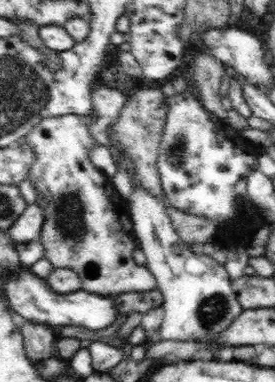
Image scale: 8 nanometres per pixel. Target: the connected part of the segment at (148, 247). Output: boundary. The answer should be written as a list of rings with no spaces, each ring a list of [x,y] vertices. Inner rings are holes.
[[[133,187],[126,209],[129,211],[130,219],[133,223],[133,234],[139,239],[140,247],[145,253],[145,266],[155,276],[157,289],[164,297],[164,319],[158,332],[152,336],[156,339],[173,340],[176,342],[196,341],[209,343],[221,332],[225,331],[229,325],[233,325],[235,319],[243,313],[243,308],[241,308],[235,292],[231,288],[231,279],[228,278],[224,266],[215,262],[207,255],[193,253],[190,247],[184,245],[182,240],[176,235],[162,199],[154,197],[143,187]]]

